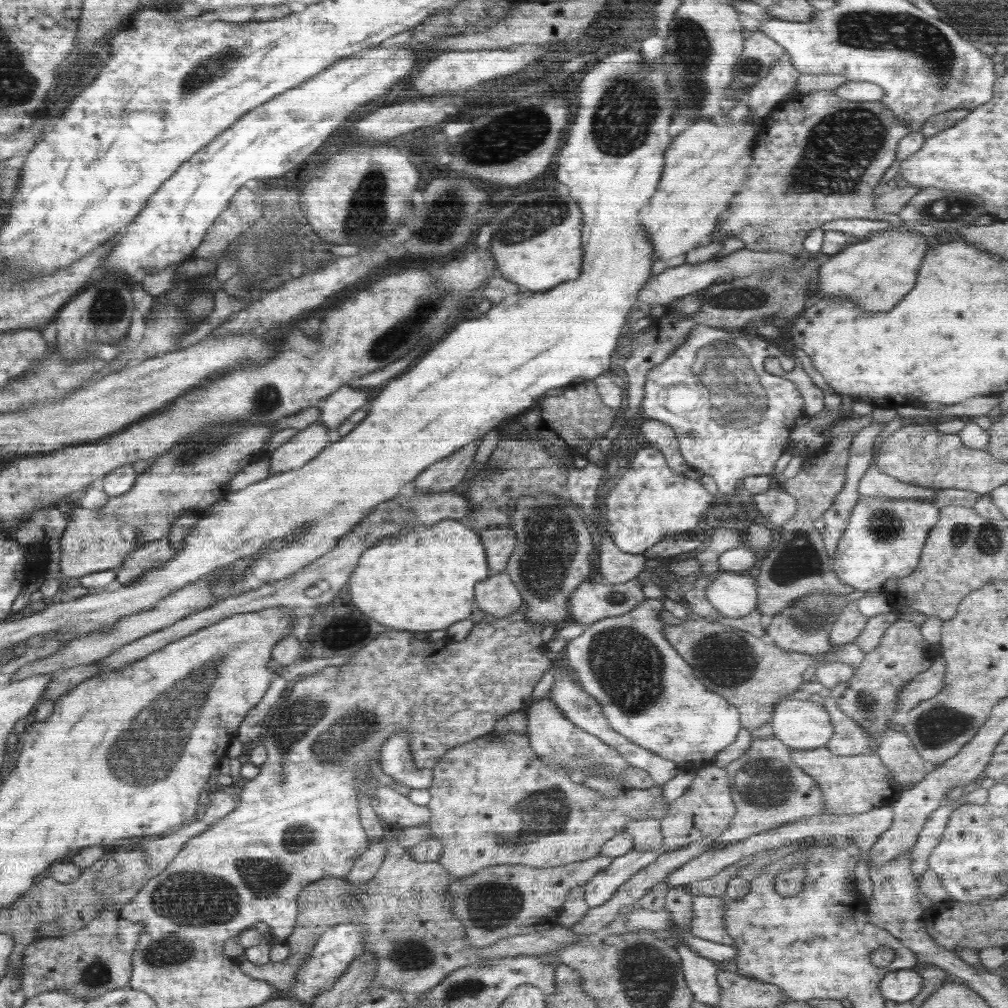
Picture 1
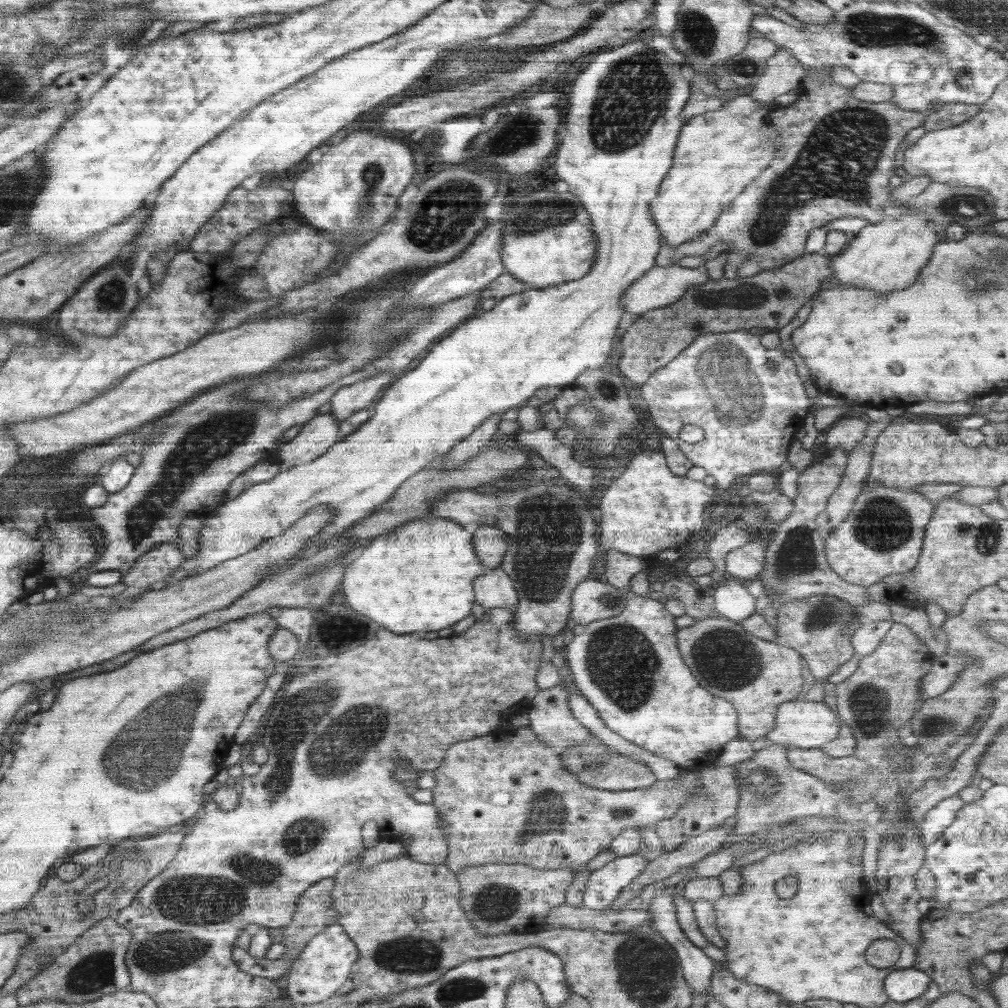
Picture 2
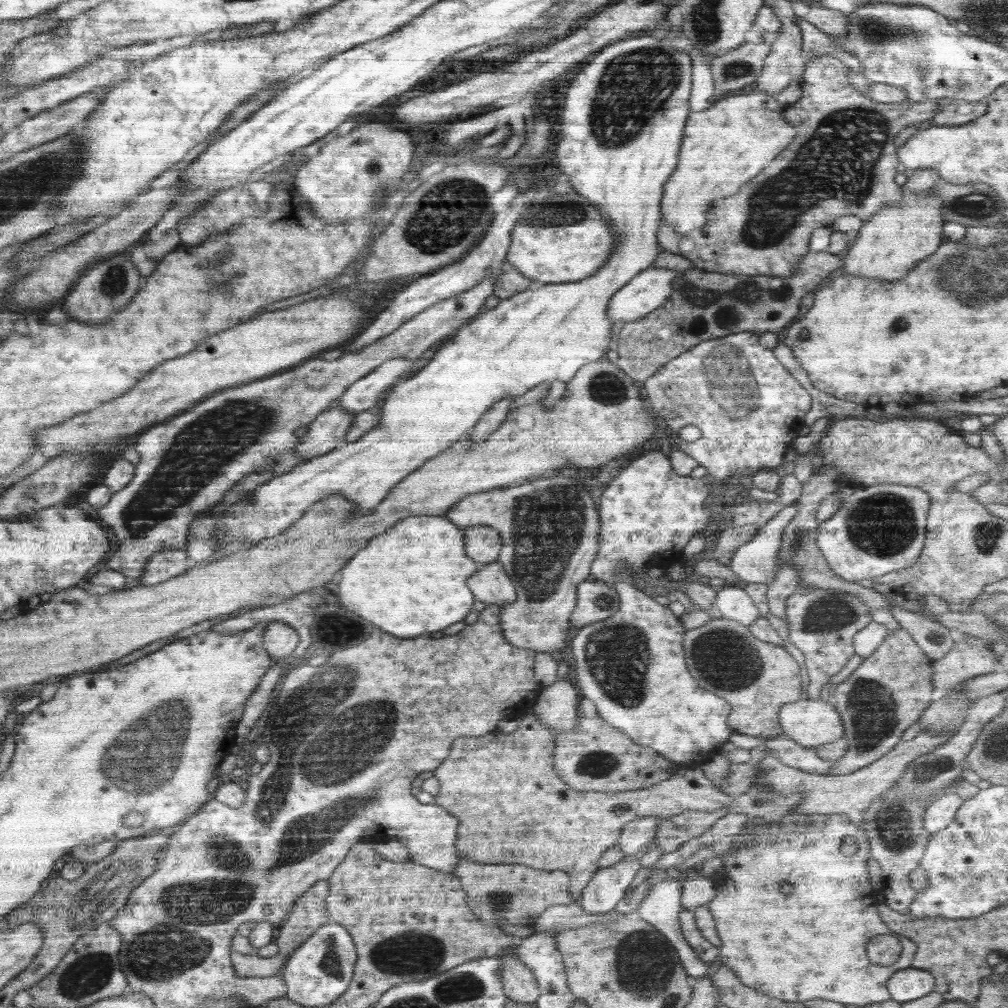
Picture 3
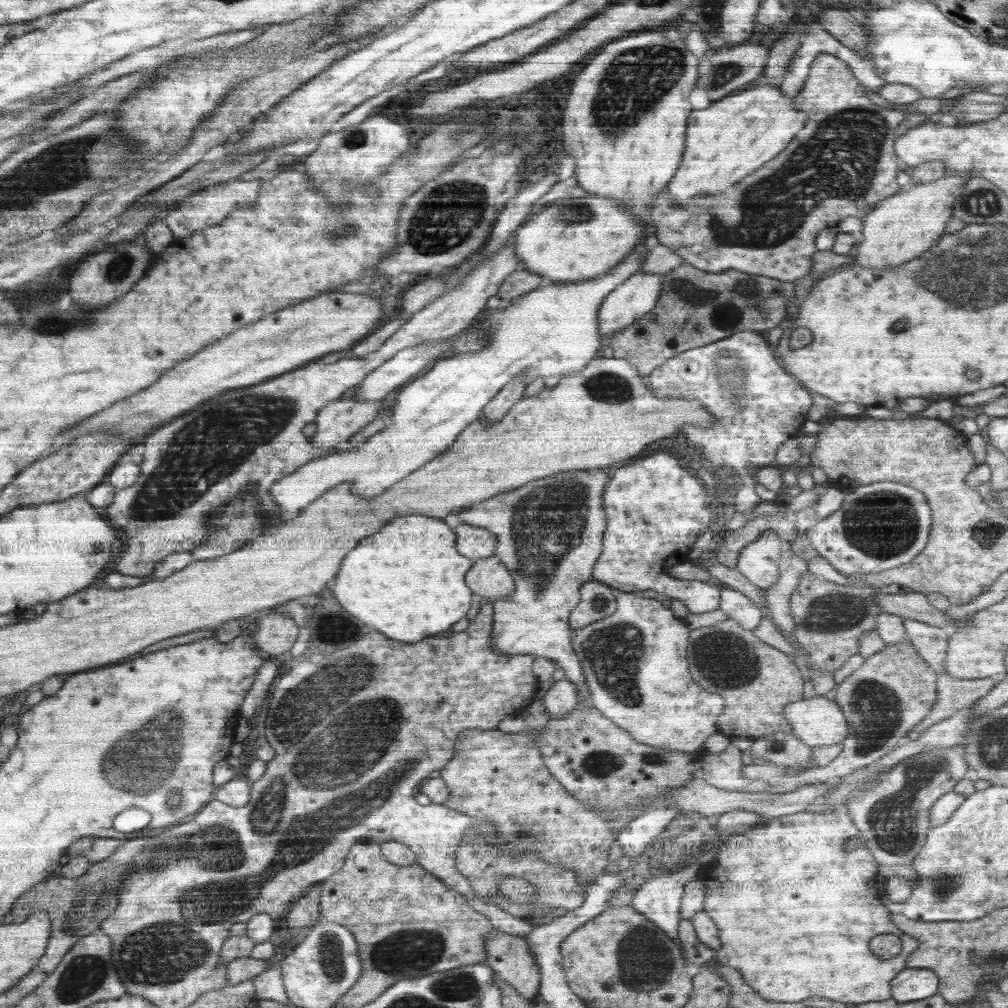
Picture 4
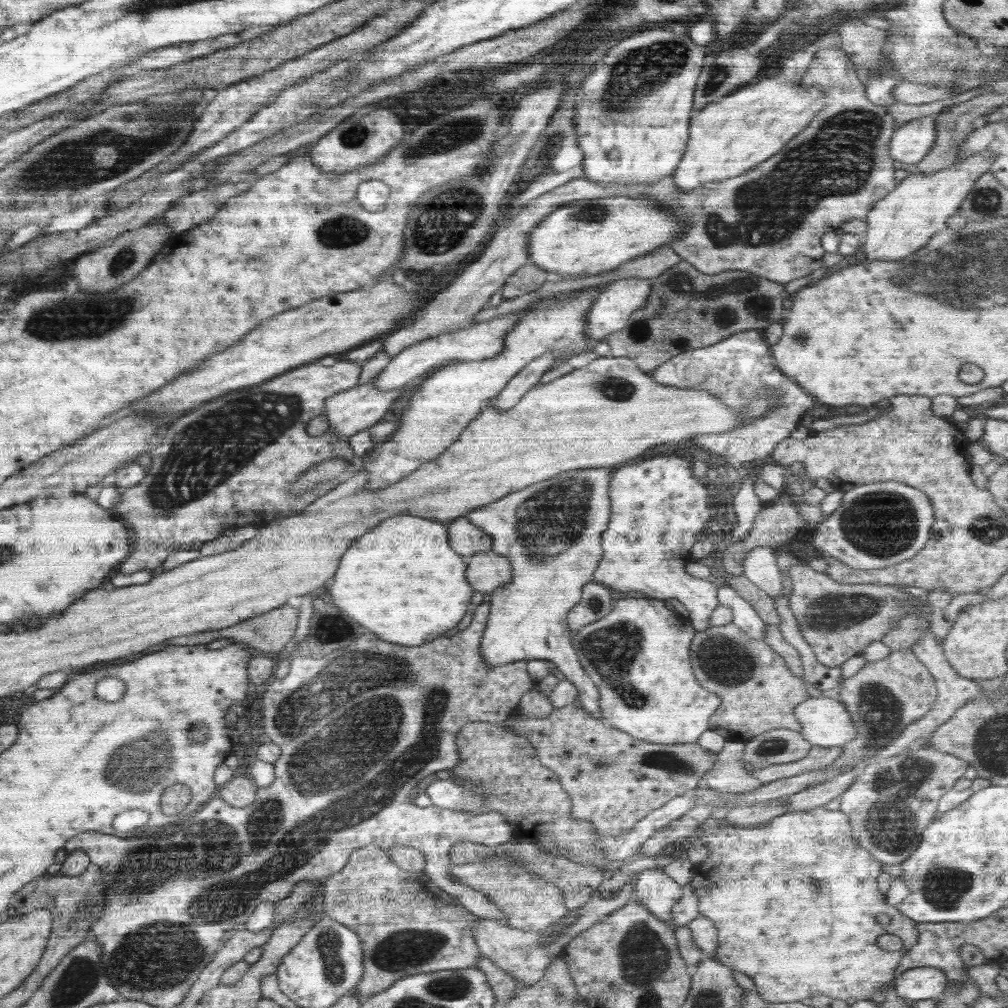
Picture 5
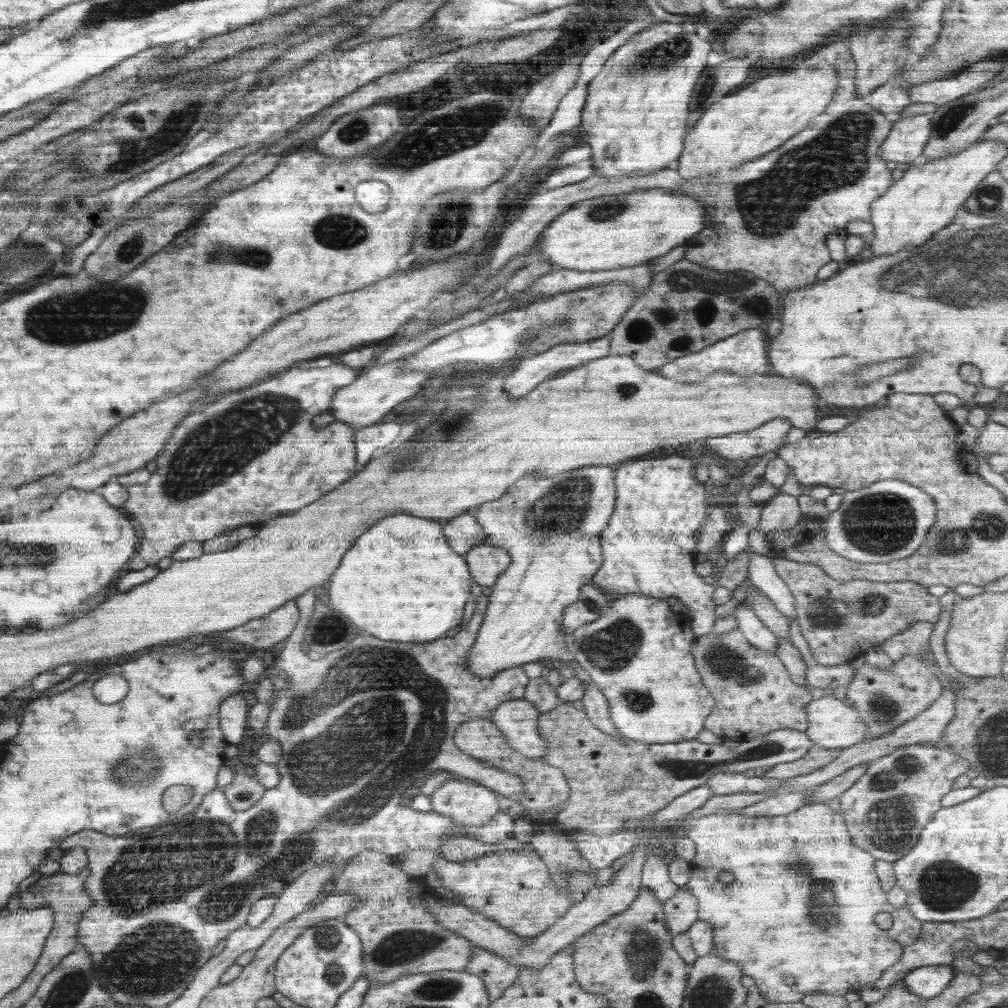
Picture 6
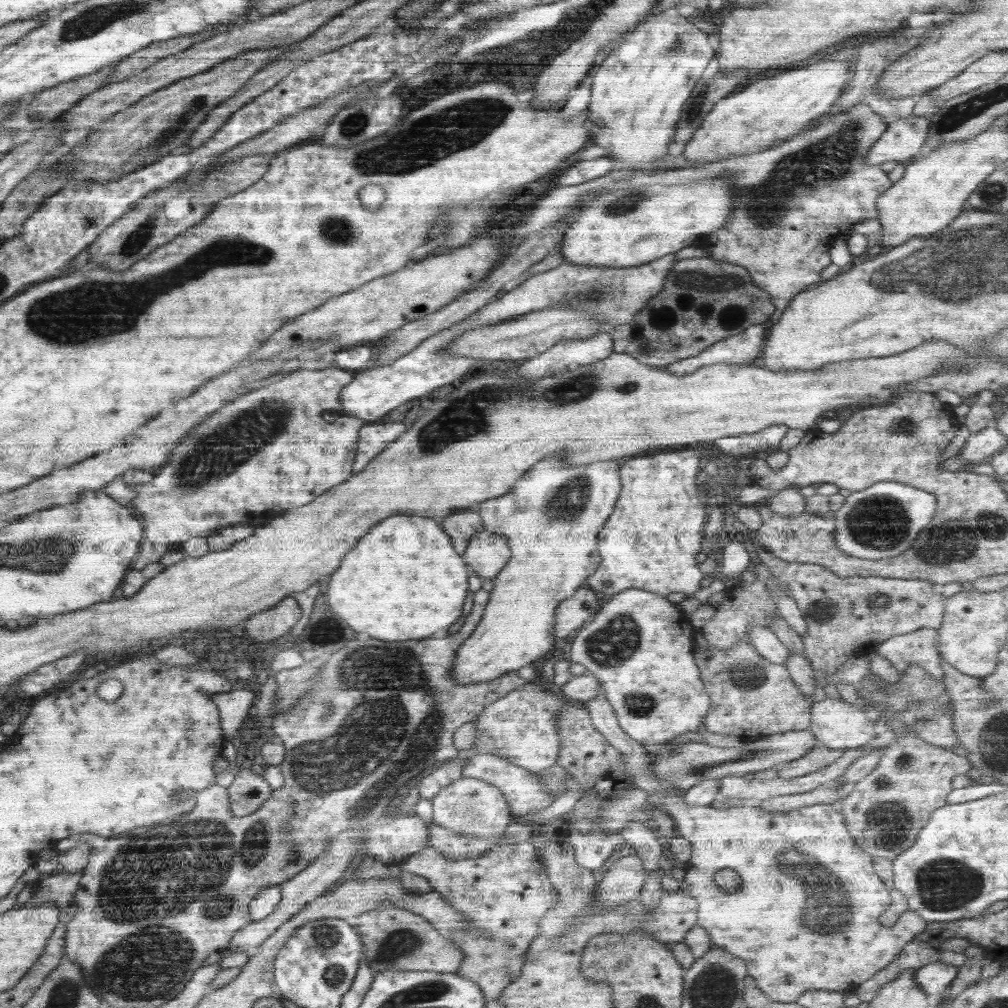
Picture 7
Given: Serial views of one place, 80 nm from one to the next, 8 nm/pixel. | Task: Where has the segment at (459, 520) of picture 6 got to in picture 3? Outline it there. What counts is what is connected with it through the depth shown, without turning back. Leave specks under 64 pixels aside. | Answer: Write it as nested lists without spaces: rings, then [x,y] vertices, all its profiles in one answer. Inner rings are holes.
[[[472,526],[462,529],[466,538],[468,556],[480,566],[497,562],[503,549],[503,541],[498,531],[490,526]]]

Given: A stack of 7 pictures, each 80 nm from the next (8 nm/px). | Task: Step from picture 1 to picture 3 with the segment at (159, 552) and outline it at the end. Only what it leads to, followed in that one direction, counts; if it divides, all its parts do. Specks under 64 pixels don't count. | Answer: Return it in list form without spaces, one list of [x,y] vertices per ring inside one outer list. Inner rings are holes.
[[[168,550],[152,557],[139,576],[137,586],[156,586],[183,574],[192,566],[185,550]]]

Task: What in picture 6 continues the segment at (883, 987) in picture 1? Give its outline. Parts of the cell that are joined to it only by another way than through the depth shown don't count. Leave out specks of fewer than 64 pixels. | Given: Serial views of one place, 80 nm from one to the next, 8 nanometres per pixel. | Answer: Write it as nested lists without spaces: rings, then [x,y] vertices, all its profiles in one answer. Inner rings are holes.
[[[952,966],[920,967],[906,974],[903,979],[906,989],[922,999],[932,999],[941,994],[950,984],[956,972]]]

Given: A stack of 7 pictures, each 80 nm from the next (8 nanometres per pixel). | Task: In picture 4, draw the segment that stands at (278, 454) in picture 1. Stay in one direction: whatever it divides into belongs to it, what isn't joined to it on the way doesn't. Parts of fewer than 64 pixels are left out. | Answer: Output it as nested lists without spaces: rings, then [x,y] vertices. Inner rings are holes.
[[[338,398],[324,406],[316,418],[316,432],[310,438],[318,448],[339,448],[347,445],[349,438],[378,416],[382,400],[366,402],[355,398]]]

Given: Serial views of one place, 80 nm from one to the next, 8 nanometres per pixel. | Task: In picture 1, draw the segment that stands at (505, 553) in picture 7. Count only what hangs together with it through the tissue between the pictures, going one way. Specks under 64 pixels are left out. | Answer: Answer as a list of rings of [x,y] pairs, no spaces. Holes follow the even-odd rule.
[[[499,572],[476,586],[477,608],[496,618],[506,618],[522,608],[523,597],[510,575]]]

